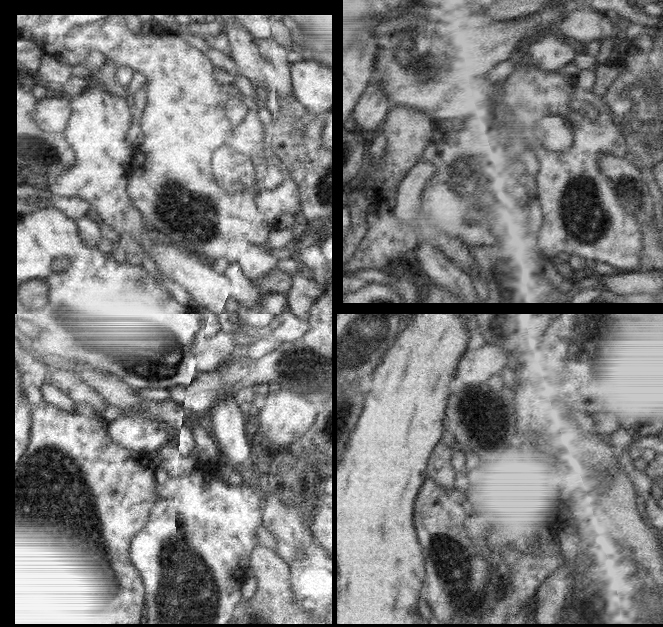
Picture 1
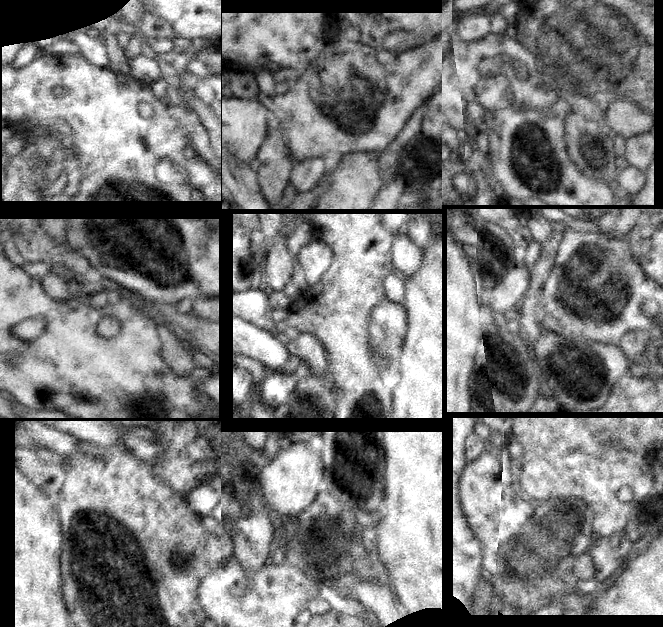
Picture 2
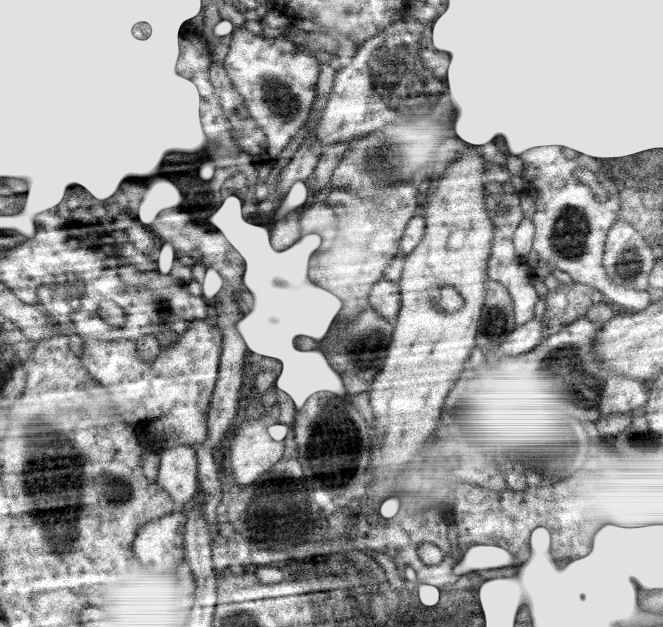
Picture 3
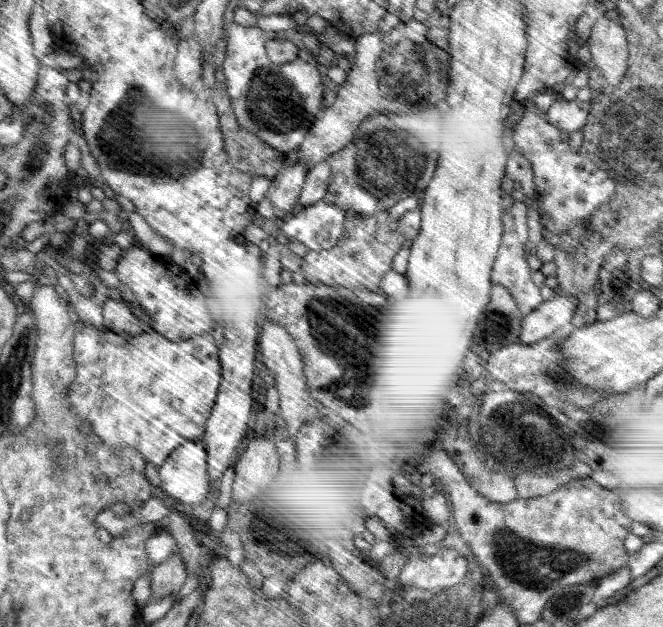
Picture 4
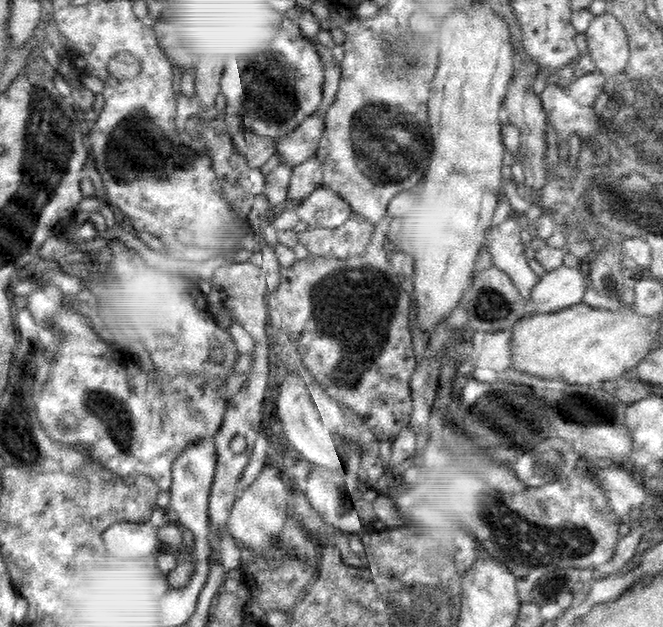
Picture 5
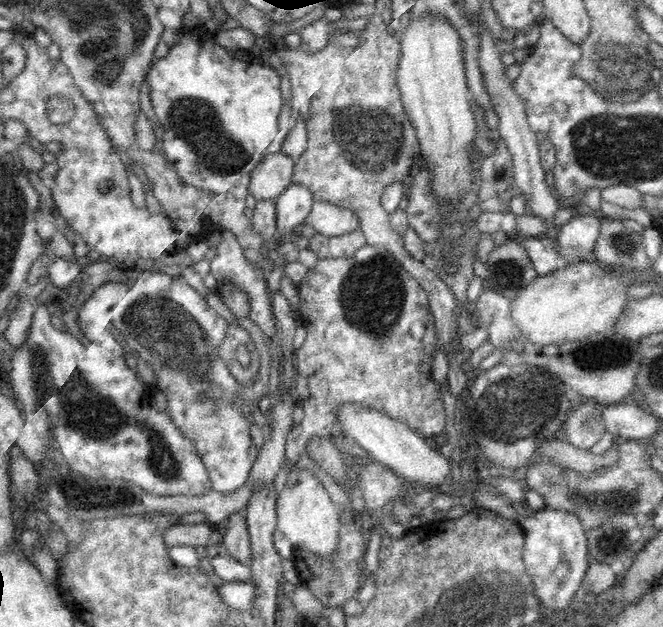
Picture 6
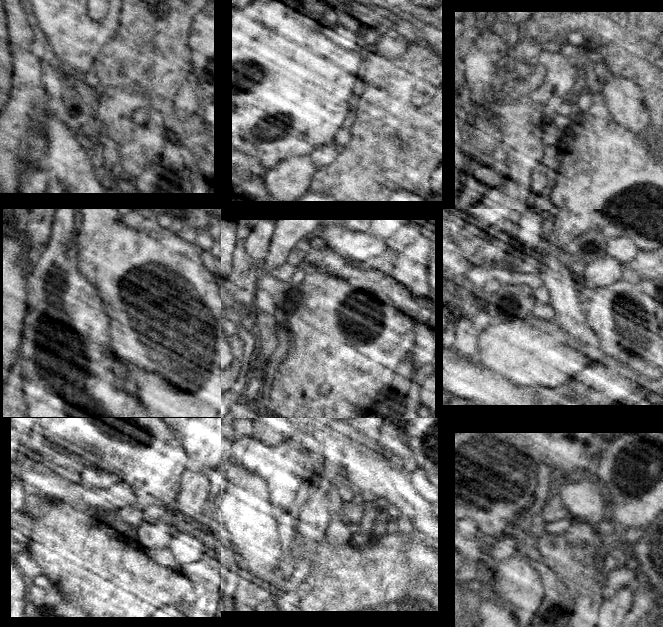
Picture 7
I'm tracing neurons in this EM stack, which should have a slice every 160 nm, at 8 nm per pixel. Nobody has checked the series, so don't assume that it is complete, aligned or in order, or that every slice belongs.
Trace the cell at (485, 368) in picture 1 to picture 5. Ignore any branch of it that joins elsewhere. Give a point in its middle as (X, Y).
(564, 287)

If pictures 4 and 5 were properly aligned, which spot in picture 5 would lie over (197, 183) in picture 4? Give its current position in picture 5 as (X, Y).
(201, 201)

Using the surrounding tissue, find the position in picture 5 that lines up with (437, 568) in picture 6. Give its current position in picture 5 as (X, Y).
(375, 610)

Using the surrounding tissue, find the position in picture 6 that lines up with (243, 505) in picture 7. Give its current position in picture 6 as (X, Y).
(302, 523)

